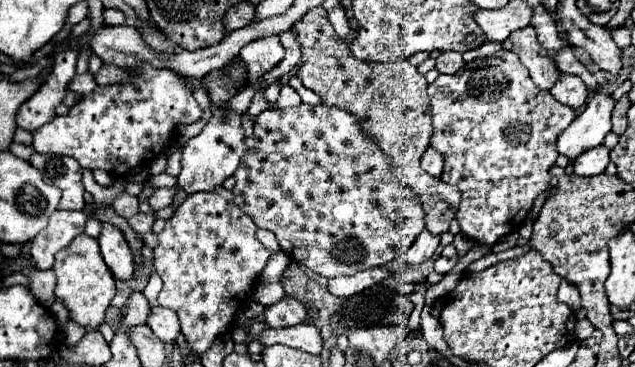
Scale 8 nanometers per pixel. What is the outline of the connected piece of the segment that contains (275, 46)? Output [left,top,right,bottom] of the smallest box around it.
[239,36,285,86]

